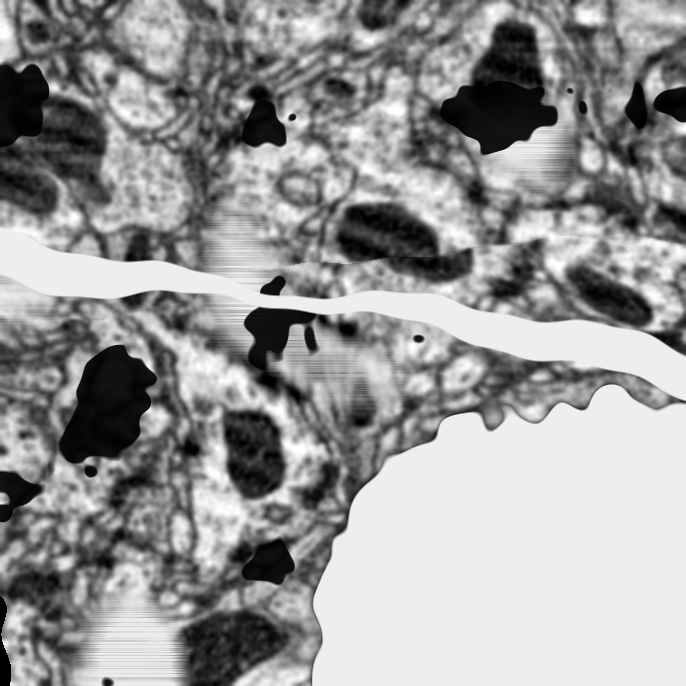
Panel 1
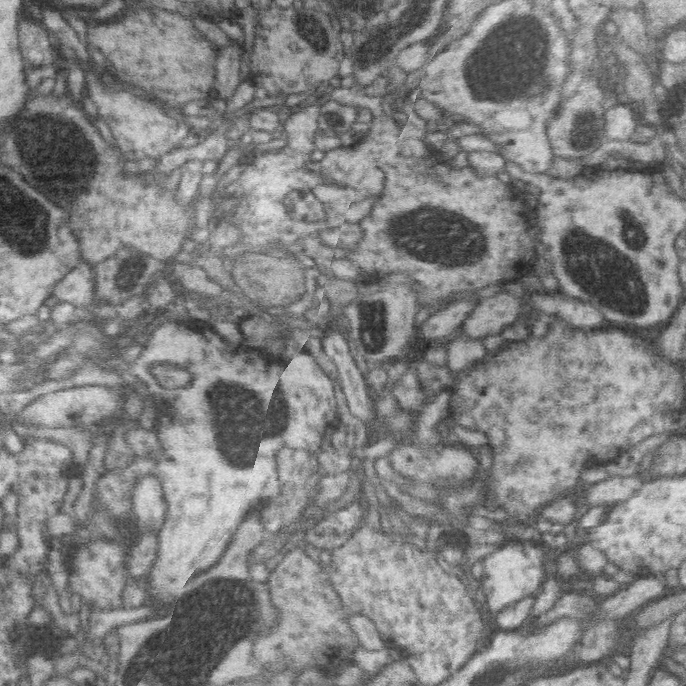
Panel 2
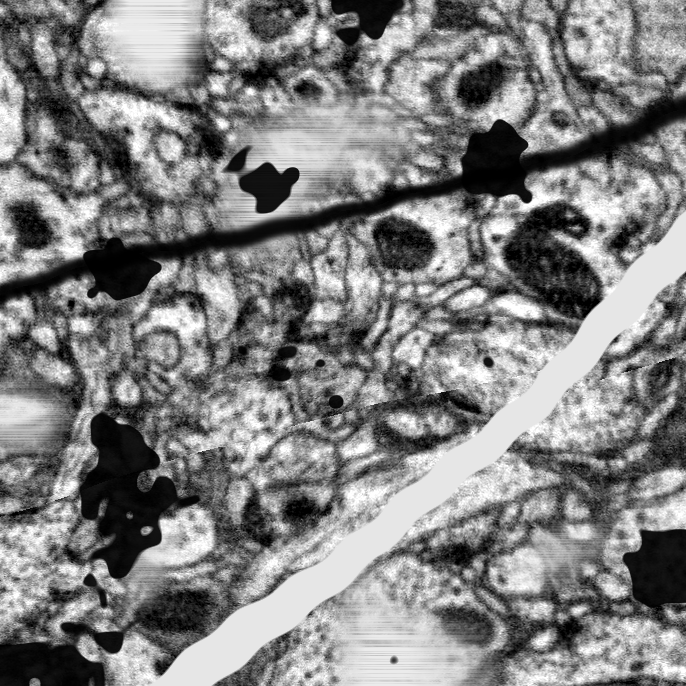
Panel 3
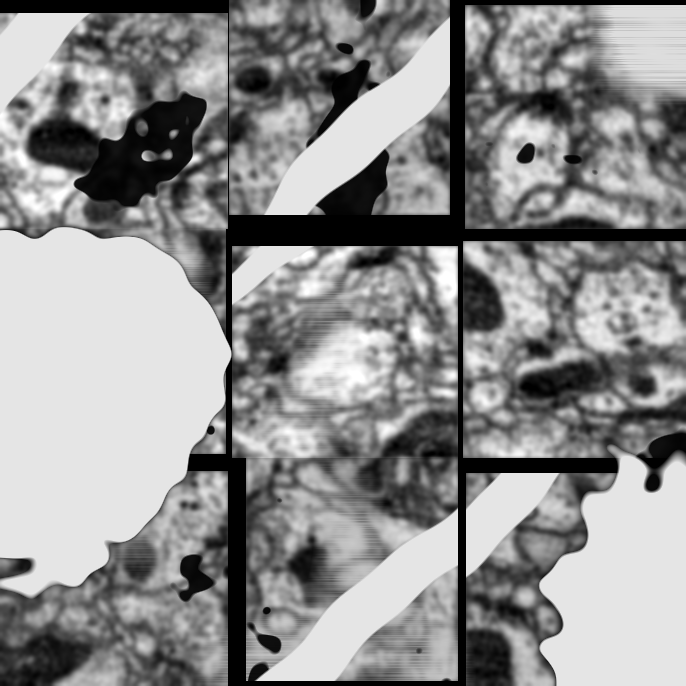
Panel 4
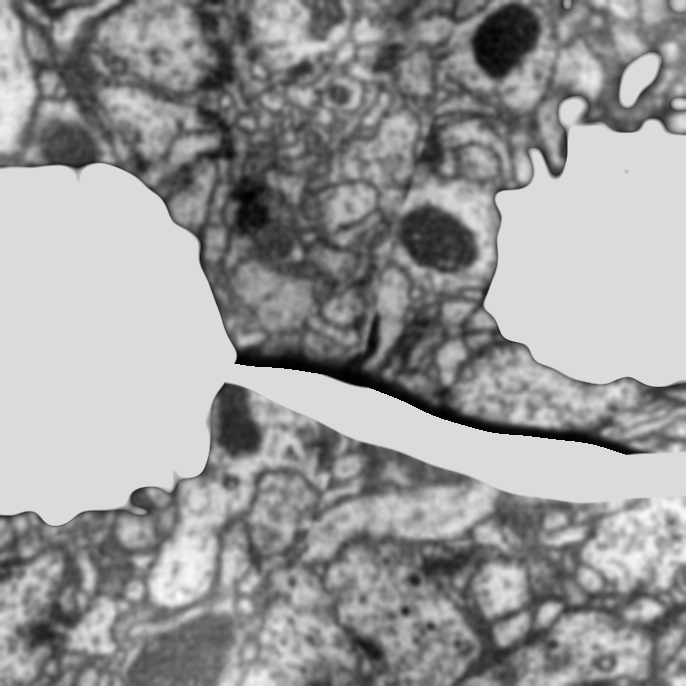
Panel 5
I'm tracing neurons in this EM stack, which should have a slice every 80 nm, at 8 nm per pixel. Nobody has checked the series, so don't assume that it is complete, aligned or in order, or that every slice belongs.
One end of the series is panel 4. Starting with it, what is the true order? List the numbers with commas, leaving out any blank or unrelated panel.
4, 1, 2, 5, 3

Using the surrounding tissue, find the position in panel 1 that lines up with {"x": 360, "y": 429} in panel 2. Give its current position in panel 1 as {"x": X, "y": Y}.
{"x": 355, "y": 481}

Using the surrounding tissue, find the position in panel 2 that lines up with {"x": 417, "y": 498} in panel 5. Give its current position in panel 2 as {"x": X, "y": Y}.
{"x": 419, "y": 491}

